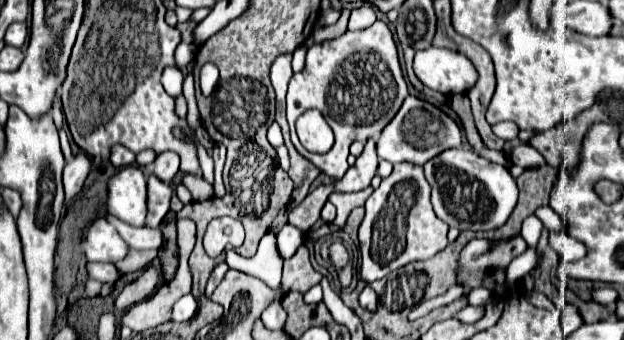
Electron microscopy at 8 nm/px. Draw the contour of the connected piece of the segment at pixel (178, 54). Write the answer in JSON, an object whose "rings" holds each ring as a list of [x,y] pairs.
{"rings":[[[179,44],[175,50],[175,66],[179,70],[185,70],[187,64],[195,58],[195,46],[193,44]]]}

